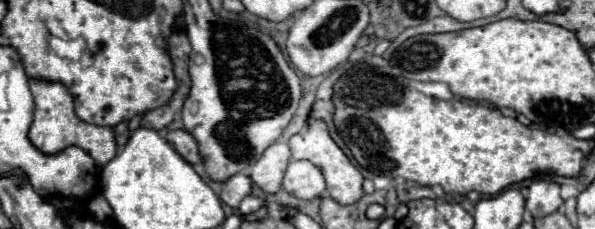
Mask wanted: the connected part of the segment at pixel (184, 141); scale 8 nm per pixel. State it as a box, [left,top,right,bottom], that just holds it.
[166,129,202,165]

